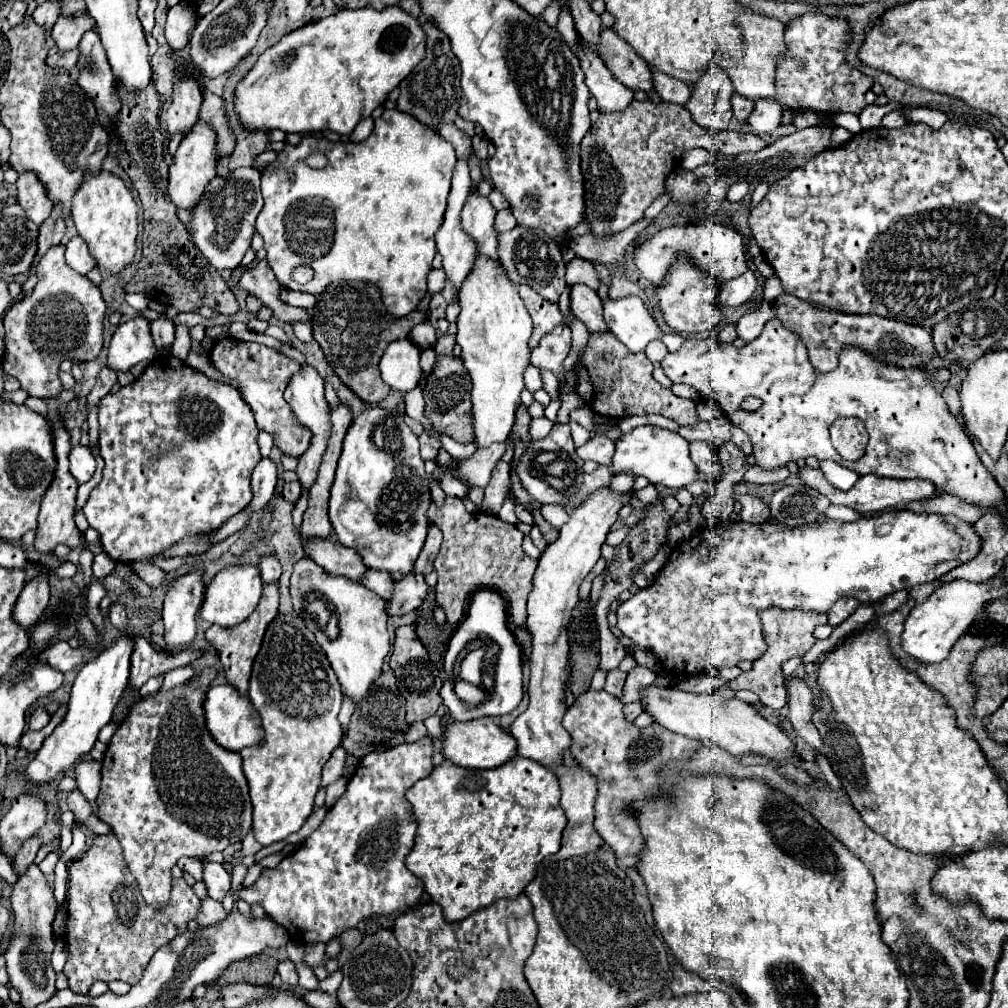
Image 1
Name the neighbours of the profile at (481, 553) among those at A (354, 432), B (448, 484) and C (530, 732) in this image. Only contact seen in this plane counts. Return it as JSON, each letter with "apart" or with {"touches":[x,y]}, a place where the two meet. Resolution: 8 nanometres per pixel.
{"A":{"touches":[426,513]},"B":{"touches":[454,496]},"C":{"touches":[529,594]}}

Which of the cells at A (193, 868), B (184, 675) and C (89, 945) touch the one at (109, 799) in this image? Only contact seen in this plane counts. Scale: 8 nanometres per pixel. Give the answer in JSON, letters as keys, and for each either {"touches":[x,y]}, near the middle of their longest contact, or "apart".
{"A":{"touches":[187,855]},"B":{"touches":[175,686]},"C":{"touches":[137,880]}}

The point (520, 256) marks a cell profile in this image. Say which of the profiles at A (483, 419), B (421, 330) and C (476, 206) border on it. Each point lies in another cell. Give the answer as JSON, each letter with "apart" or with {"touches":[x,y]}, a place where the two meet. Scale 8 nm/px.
{"A":{"touches":[507,273]},"B":"apart","C":{"touches":[497,246]}}

